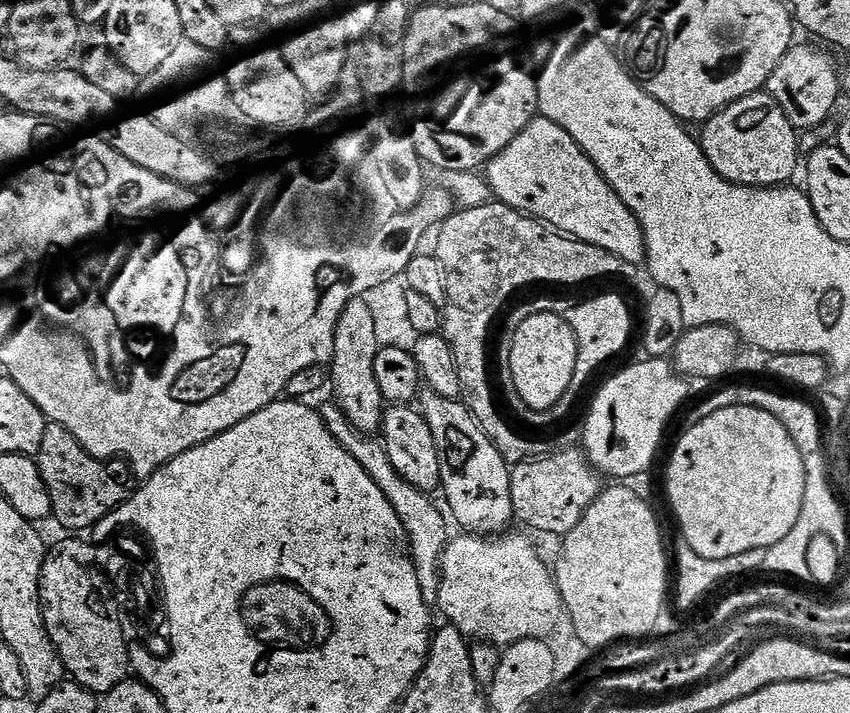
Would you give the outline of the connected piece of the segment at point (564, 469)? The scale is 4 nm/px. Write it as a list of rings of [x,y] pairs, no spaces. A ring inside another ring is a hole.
[[[565,450],[556,456],[551,456],[546,460],[531,460],[525,464],[517,464],[511,469],[510,478],[510,498],[512,499],[512,511],[515,519],[524,524],[529,524],[532,528],[537,528],[540,532],[549,532],[552,536],[563,538],[570,530],[574,530],[586,514],[592,503],[598,499],[602,491],[601,477],[595,468],[588,462],[583,451]]]

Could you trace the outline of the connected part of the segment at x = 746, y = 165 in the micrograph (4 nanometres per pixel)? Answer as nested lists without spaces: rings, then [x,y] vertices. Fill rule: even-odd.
[[[761,90],[723,108],[703,125],[704,133],[699,133],[698,143],[706,154],[710,166],[724,180],[738,184],[742,188],[779,188],[787,185],[796,172],[796,163],[802,160],[802,144],[798,139],[798,129],[782,114],[778,102],[772,95]]]

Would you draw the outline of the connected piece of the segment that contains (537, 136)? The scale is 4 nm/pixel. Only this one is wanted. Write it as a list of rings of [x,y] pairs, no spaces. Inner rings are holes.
[[[537,115],[533,118],[522,130],[522,134],[518,134],[518,138],[514,138],[514,142],[506,146],[506,150],[502,150],[488,163],[486,179],[492,188],[493,197],[515,212],[539,220],[574,240],[598,246],[603,252],[609,252],[623,260],[625,265],[645,263],[648,251],[644,245],[644,231],[632,211],[622,202],[622,198],[618,198],[618,194],[608,185],[604,175],[596,169],[594,162],[582,151],[578,142],[574,142],[574,138],[570,138],[570,134],[562,130],[562,126],[550,122],[545,116]]]

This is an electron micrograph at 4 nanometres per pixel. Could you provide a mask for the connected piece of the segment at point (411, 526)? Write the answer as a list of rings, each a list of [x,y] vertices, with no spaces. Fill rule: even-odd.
[[[334,402],[319,405],[318,411],[327,429],[330,430],[330,434],[333,434],[334,438],[338,439],[339,444],[363,466],[363,469],[374,479],[375,485],[382,491],[382,494],[385,494],[386,500],[394,506],[395,513],[401,518],[407,532],[408,544],[411,546],[412,561],[418,573],[418,584],[422,589],[422,596],[428,605],[437,605],[441,588],[440,566],[444,549],[450,542],[450,535],[448,536],[449,521],[445,513],[442,510],[442,513],[440,512],[427,493],[410,487],[391,466],[383,443],[358,431]]]

